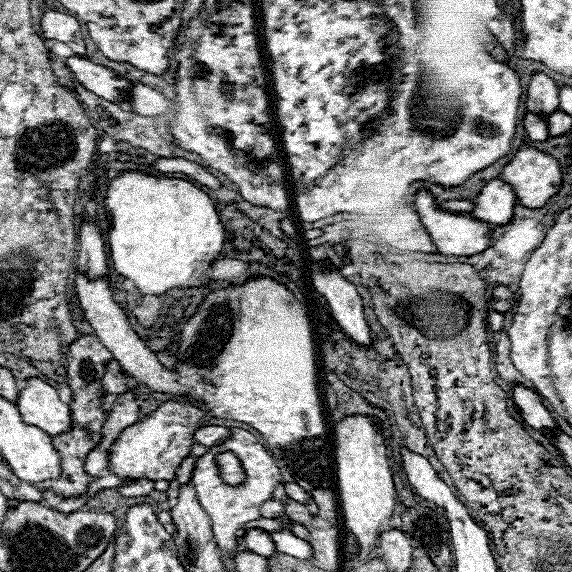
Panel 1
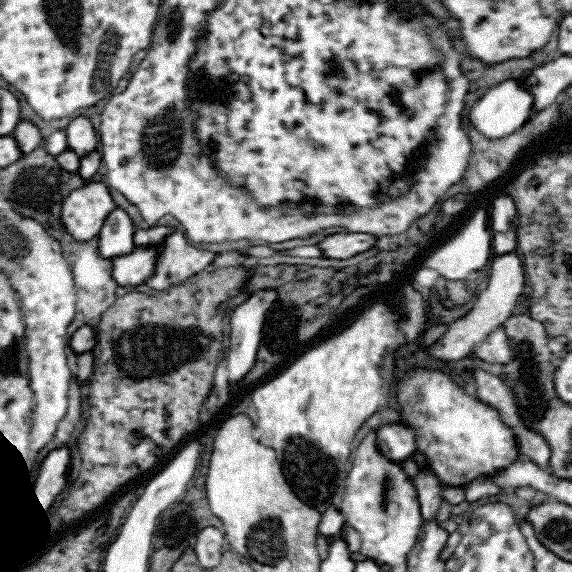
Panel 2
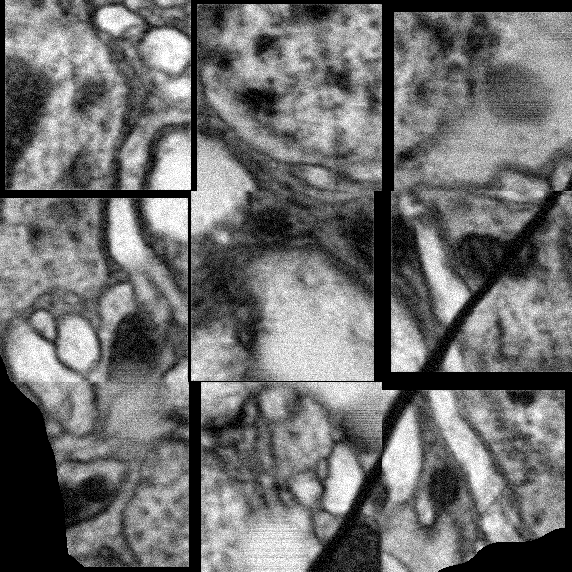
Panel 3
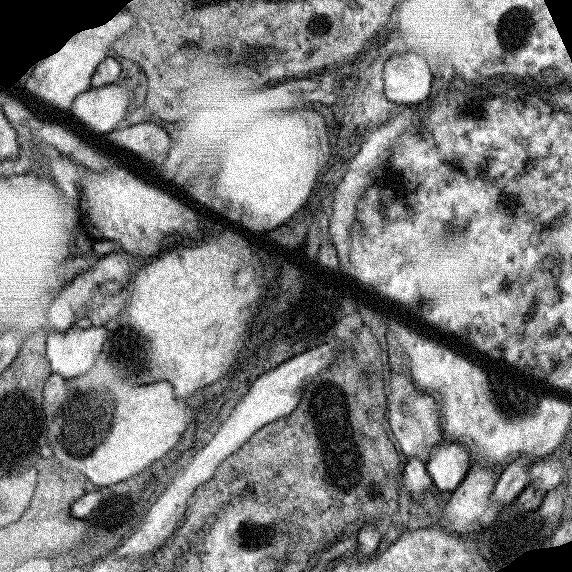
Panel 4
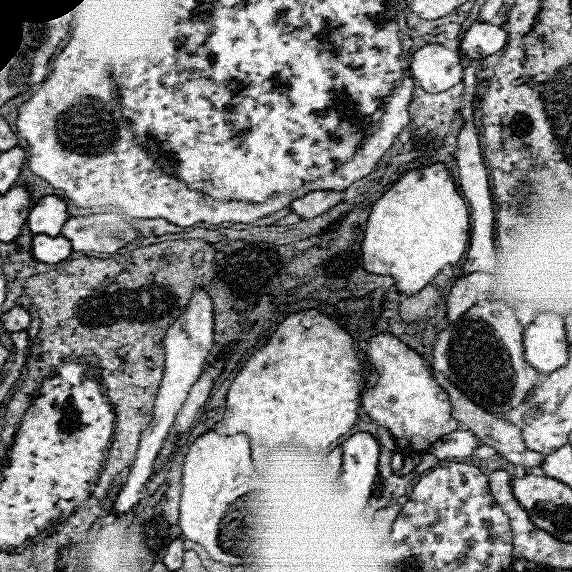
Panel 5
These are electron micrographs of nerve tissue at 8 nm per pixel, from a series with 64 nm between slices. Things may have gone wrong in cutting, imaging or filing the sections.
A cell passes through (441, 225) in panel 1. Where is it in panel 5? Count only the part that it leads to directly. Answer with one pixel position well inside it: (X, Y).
(49, 250)

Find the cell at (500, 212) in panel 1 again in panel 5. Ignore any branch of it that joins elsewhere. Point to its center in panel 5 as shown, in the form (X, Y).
(47, 216)

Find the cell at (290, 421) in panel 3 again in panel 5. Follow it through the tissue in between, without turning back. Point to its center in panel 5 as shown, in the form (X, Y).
(333, 463)

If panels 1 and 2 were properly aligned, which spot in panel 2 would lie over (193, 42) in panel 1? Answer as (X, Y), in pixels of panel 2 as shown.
(428, 43)

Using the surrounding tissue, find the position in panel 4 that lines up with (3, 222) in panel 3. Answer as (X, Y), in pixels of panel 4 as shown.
(196, 10)

